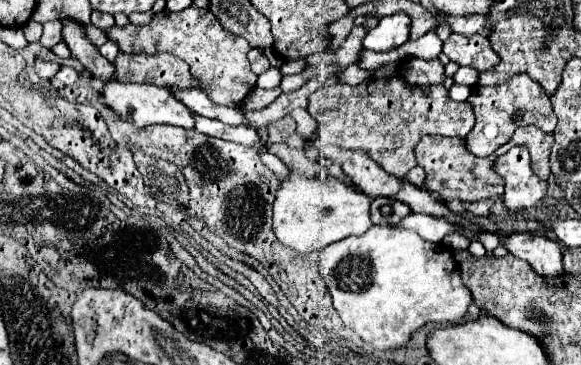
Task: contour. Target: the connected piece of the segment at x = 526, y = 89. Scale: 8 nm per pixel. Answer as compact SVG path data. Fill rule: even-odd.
M517 74L501 86L477 86L467 100L471 102L475 112L475 126L465 136L465 144L467 150L475 156L489 156L491 152L495 152L495 148L511 138L513 128L519 124L533 124L543 132L553 132L557 124L557 116L553 112L547 92L543 92L541 84L531 80L527 74ZM517 114L519 118L515 118ZM549 118L553 118L553 128L549 128Z

